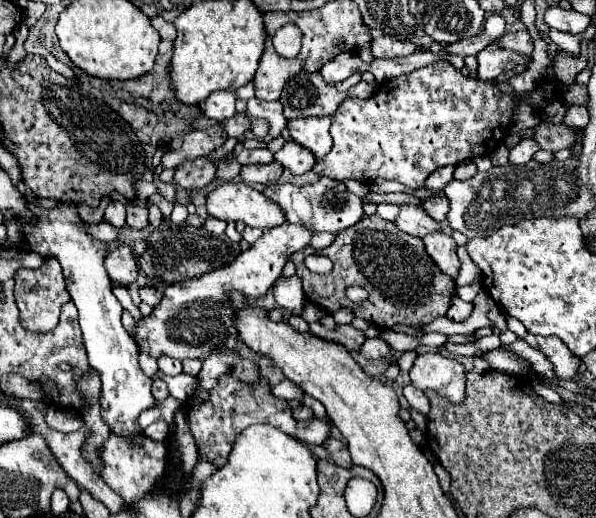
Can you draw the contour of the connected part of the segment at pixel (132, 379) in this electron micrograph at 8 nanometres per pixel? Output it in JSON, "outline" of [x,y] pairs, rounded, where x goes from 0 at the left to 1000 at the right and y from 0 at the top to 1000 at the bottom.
{"outline":[[[59,394],[52,398],[65,421],[65,432],[59,440],[52,436],[39,440],[42,463],[52,471],[55,486],[69,490],[72,498],[89,494],[102,506],[112,560],[133,598],[133,625],[139,637],[139,660],[146,672],[149,703],[169,718],[169,737],[173,737],[173,749],[169,749],[173,795],[169,799],[190,838],[223,846],[237,838],[227,819],[230,799],[260,784],[260,768],[253,757],[257,734],[243,726],[240,714],[233,710],[230,703],[233,672],[203,629],[206,595],[200,579],[186,568],[186,544],[173,514],[176,471],[136,444],[136,421],[129,417],[122,394],[106,394],[92,405],[72,405],[72,402],[62,402]]]}

